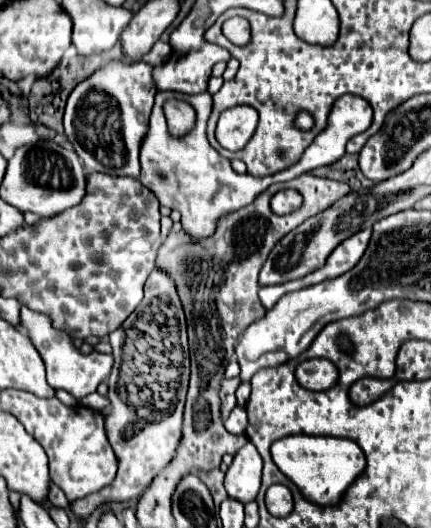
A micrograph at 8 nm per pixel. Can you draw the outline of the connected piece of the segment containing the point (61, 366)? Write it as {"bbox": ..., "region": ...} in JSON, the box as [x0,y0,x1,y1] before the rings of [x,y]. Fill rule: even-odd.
{"bbox":[19,307,113,399],"region":[[[21,307],[21,315],[19,315],[19,327],[23,331],[27,331],[27,337],[31,339],[31,343],[35,345],[35,349],[39,351],[41,359],[45,361],[45,367],[47,367],[47,383],[53,387],[53,389],[65,389],[69,391],[71,395],[75,395],[77,399],[93,393],[97,389],[97,385],[109,375],[111,367],[113,367],[113,357],[111,355],[101,355],[97,351],[89,353],[89,355],[83,355],[79,349],[75,349],[71,345],[71,341],[67,339],[66,334],[60,333],[51,319],[39,311],[33,311],[29,307]]]}

